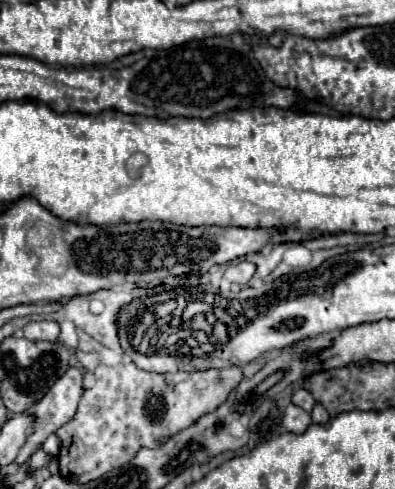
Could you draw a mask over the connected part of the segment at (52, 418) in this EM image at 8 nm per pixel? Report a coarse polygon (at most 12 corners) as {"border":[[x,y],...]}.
{"border":[[70,367],[32,407],[36,427],[16,457],[22,465],[74,417],[84,393]]}

